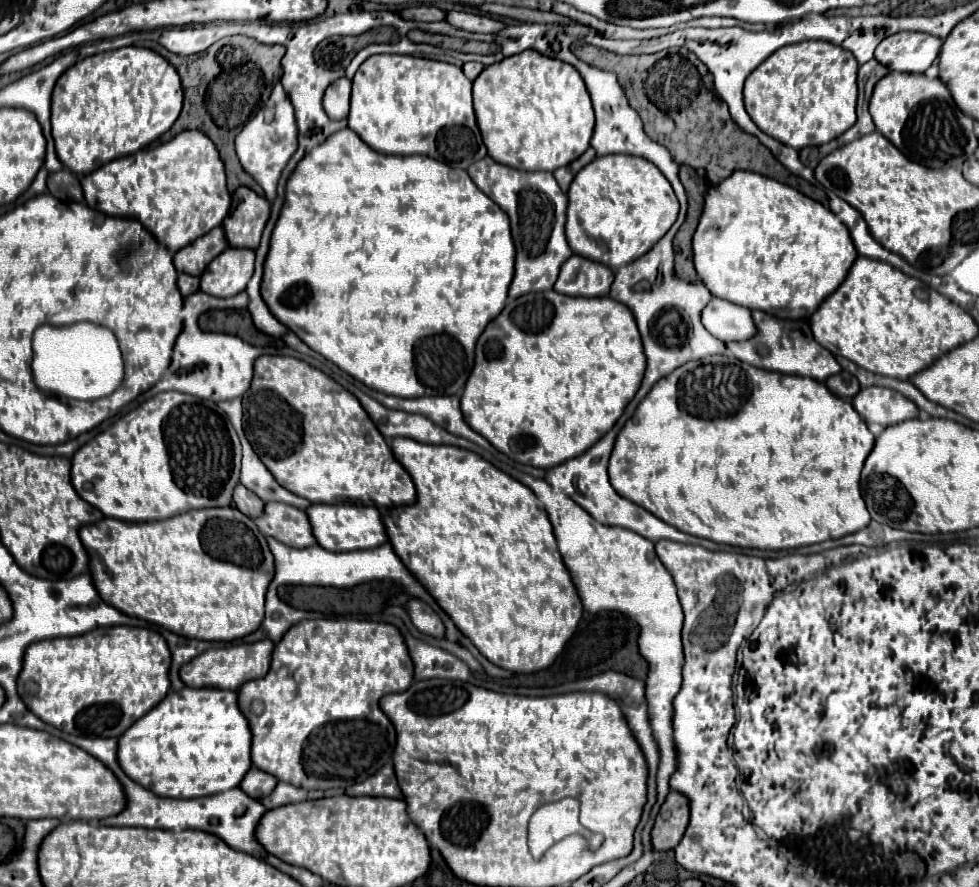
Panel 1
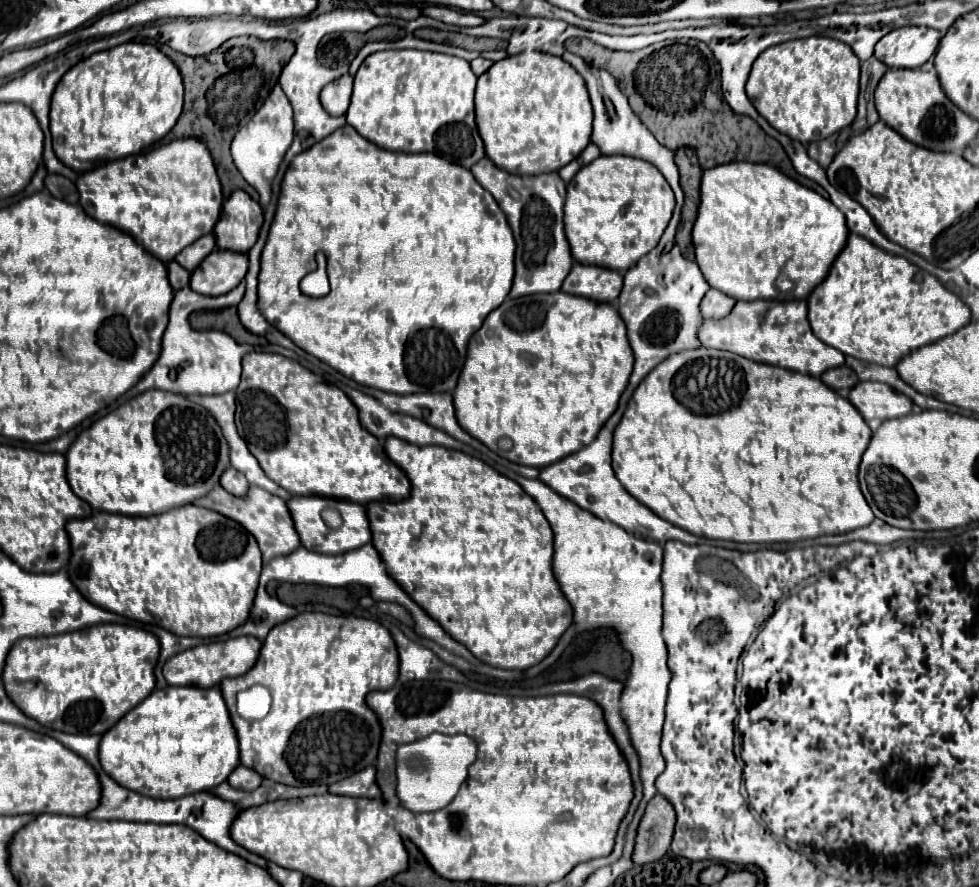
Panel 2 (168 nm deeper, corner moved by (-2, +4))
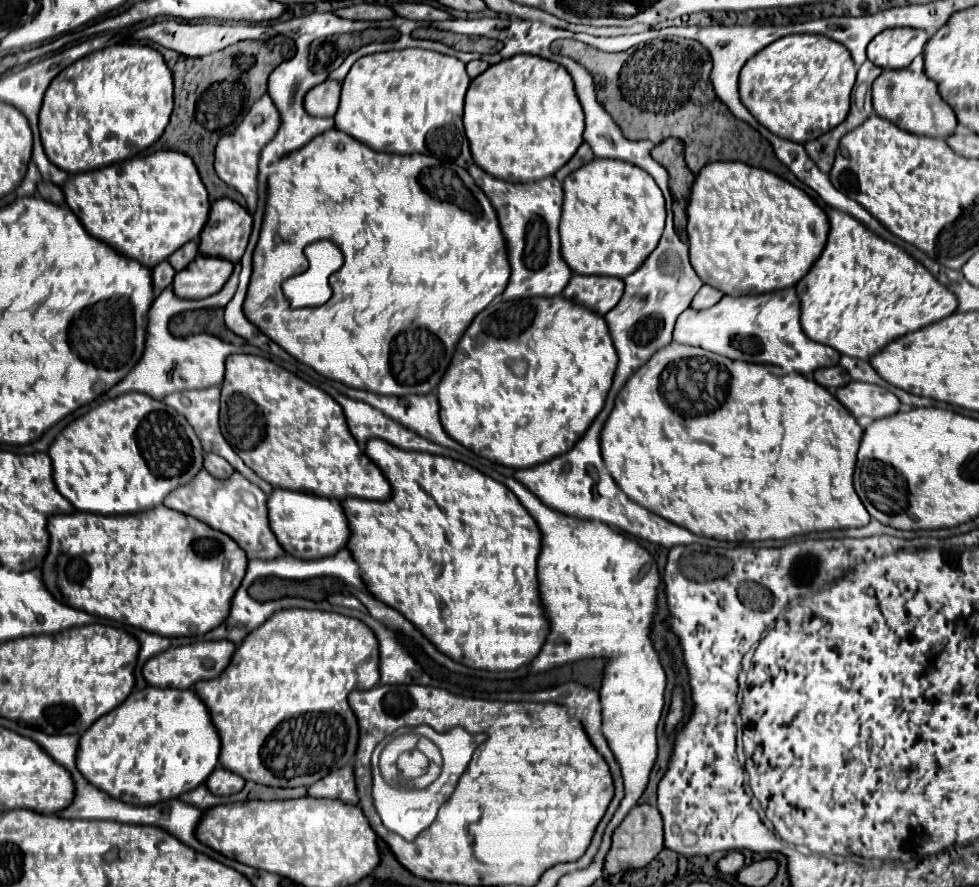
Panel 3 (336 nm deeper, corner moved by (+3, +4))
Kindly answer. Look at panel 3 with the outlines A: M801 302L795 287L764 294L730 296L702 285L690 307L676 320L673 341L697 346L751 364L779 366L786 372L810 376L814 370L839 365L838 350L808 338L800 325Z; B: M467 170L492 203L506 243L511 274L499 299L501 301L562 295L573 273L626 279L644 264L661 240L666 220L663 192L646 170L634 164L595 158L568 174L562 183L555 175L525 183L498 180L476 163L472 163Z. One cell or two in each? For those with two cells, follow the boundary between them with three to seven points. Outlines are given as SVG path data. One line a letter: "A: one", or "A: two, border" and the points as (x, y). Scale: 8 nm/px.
A: two, border (724, 295), (710, 307), (704, 309), (690, 307)
B: two, border (561, 183), (562, 202), (558, 223), (559, 252), (564, 263), (572, 273)

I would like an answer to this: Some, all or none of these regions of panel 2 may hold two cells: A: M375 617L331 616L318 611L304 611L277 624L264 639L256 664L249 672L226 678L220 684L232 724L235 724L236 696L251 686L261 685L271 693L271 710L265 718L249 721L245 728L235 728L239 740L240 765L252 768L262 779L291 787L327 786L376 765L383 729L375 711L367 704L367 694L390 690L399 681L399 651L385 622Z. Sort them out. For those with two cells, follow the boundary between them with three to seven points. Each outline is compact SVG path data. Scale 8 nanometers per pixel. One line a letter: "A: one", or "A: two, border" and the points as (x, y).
A: one

